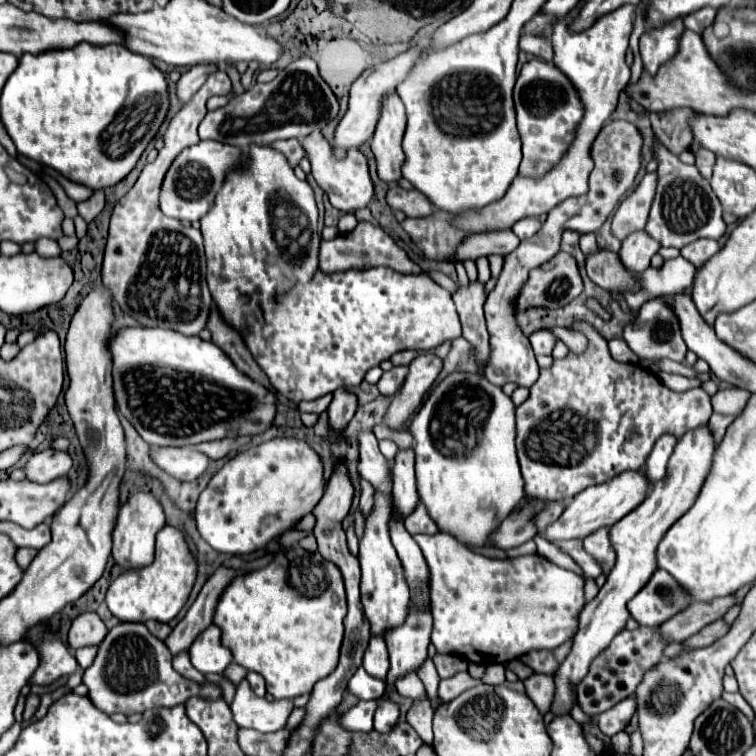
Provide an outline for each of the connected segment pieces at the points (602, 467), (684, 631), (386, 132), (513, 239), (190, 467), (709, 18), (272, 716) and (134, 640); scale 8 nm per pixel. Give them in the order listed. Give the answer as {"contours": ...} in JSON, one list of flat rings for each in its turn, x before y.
{"contours":[[[579,322,579,324,573,324,571,328,583,332,589,338,589,348,585,350,585,354,581,354,581,356,569,354,563,360,553,360,551,368,543,368,541,370,539,380,531,386,529,398,521,406,517,406,517,410,515,410,515,416,517,416,517,456,519,456,519,464,521,464,521,474,525,478,525,494,533,496,533,498,541,498,541,500,573,498,575,494,579,494,581,490,585,490,589,486,603,484,603,482,615,478,619,472,639,470,645,464,645,460,647,460,647,456,649,456,649,452,651,452,651,448,653,448,653,444,655,444,655,440,659,436,675,434,679,438,679,436,683,436,683,432,705,424,709,420,709,416,713,414,713,410,711,410,711,396,705,390,693,388,693,390,687,390,687,392,673,392,653,372,649,372,645,366,641,368,639,364,623,364,623,362,613,360,611,354,609,354,609,348,607,348,607,340,599,332,595,332,595,328,591,328,589,324]],[[735,594,715,598,711,602,693,602,687,610,683,610,681,614,673,616,663,626,659,626,659,632,663,634,663,638,669,638,671,642,683,642,689,636,697,634,707,624,723,618,725,612,735,604,737,604]],[[391,94,383,102,381,118,379,118,377,130,375,130,373,140,371,140,371,152,373,152,375,162,377,162,377,174,387,184,397,184,403,178,401,176,401,166,405,164,405,152,401,148,403,134,405,134,405,108,403,108,403,102,399,100,399,96]],[[513,230,475,234,475,236,469,236,457,248,457,258,475,260,479,256,489,256,489,254,505,256,505,254,513,252,517,246,519,246,519,238,513,234]],[[151,448,151,460,181,482,197,480,209,466,209,458,195,448]],[[701,8,701,10,691,12,689,16,683,16,683,24,685,24,687,30,693,30,693,32,701,34,703,28,707,28,707,26,713,24,715,14,717,14,715,8]],[[247,680,237,686,231,712,239,728,253,728,259,732,277,732,287,726,287,718,293,710,293,700,267,702,251,692]],[[121,622,109,630,105,640,99,644,95,662,85,670,83,684,89,688,89,700,93,706,107,714,143,714,151,708,173,708,185,704,191,696,205,700,217,700,223,692,213,682,193,682,183,678,171,666,173,654,163,640,155,638,145,624]]]}

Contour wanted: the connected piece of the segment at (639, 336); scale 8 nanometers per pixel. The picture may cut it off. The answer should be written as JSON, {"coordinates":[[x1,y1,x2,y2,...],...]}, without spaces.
{"coordinates":[[649,300,641,306,639,316,633,324,625,326,623,332,625,342,629,344,629,348,639,356,639,358,669,358,675,362,683,362,685,360,685,352,687,346,681,338,679,332,679,322,675,318,675,314,661,302,661,300]]}

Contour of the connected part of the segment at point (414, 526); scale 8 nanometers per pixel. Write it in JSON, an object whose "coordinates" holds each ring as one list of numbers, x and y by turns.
{"coordinates":[[421,500,417,502,417,506,411,512,411,516,407,516,405,528,407,528,409,534,437,534,439,532,437,524,431,520,431,516,427,514,425,506,421,504]]}

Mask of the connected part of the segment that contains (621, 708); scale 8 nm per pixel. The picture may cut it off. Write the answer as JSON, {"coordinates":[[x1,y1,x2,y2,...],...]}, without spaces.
{"coordinates":[[627,698,621,700,619,704,615,704,611,710,605,710,597,716,599,720,599,728,603,734,607,736,615,736,617,732,625,730,625,726,629,724,631,716,635,714,635,698]]}

